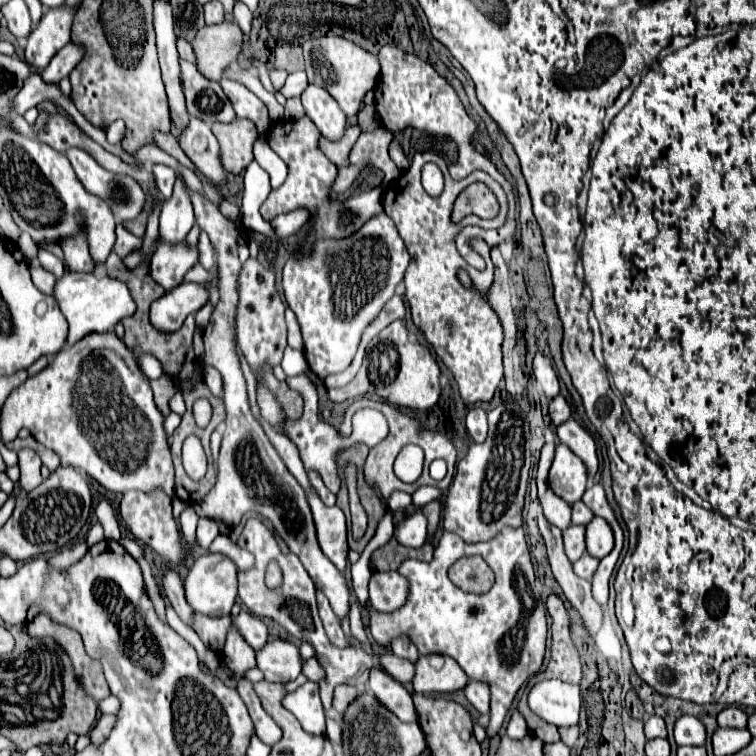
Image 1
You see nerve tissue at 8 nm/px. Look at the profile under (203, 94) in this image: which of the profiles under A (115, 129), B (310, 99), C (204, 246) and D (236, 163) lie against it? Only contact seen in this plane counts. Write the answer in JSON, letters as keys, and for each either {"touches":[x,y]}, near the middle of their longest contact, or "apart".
{"A":"apart","B":"apart","C":"apart","D":{"touches":[223,122]}}

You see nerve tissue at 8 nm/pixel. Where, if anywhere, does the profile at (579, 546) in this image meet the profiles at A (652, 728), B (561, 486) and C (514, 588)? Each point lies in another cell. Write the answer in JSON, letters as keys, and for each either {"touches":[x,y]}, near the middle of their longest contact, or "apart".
{"A":"apart","B":"apart","C":"apart"}

